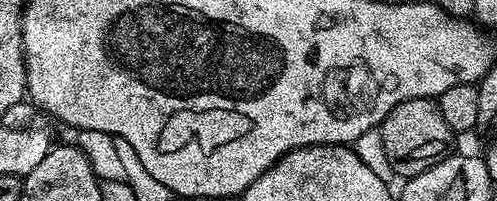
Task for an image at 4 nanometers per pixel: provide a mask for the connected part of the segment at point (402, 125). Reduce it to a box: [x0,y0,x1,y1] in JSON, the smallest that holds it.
[379,98,454,180]

